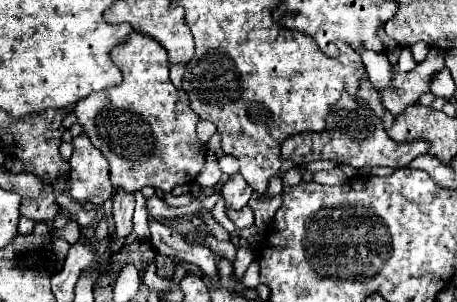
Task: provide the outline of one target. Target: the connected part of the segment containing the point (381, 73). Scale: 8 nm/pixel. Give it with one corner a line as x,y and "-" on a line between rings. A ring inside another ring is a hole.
362,44
358,46
358,52
362,56
362,62
366,66
366,72
370,76
372,86
380,92
384,90
384,86
390,84
390,62
386,58
384,52
376,52
376,50
366,50

